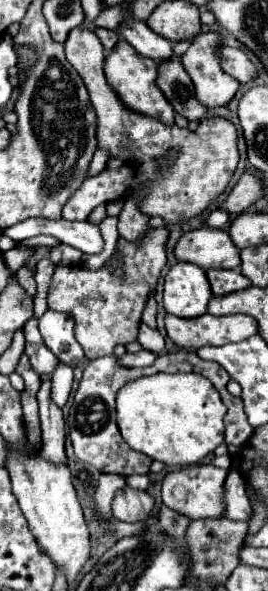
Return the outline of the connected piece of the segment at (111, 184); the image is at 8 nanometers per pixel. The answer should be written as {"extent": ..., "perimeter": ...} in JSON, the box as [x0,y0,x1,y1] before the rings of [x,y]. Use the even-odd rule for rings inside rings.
{"extent":[63,25,239,223],"perimeter":[[[83,25],[71,29],[67,41],[63,43],[67,61],[77,69],[87,85],[91,95],[91,103],[97,113],[97,141],[99,147],[109,149],[107,167],[83,181],[81,189],[71,195],[71,201],[63,207],[63,219],[67,221],[85,221],[89,213],[105,203],[117,201],[133,195],[139,189],[145,189],[145,197],[139,203],[141,211],[147,215],[161,215],[167,223],[177,223],[181,219],[189,219],[199,215],[217,195],[221,195],[237,169],[239,151],[237,151],[237,129],[231,121],[221,117],[211,117],[199,121],[195,133],[189,129],[179,129],[177,125],[163,125],[161,121],[145,115],[137,115],[121,105],[117,95],[105,81],[103,63],[105,51],[99,37],[85,29]],[[179,147],[181,153],[171,163],[169,171],[165,171],[171,149]]]}

